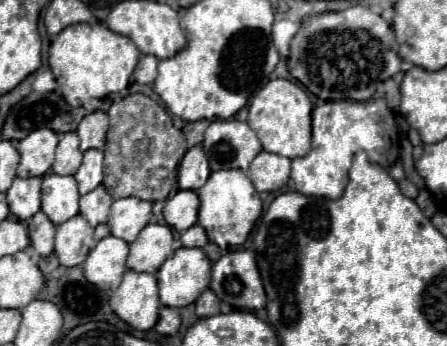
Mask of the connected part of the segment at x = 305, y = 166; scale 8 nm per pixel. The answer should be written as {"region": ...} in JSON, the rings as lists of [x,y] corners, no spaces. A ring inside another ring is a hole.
{"region":[[[344,99],[340,101],[331,100],[331,101],[326,101],[323,105],[316,107],[316,109],[312,111],[312,151],[310,151],[310,153],[308,153],[306,157],[298,157],[298,159],[292,159],[292,175],[290,175],[290,177],[292,177],[292,181],[296,183],[296,191],[298,191],[298,193],[304,193],[304,195],[314,195],[314,197],[328,197],[328,199],[338,199],[338,197],[342,197],[342,193],[344,193],[344,189],[346,189],[346,181],[348,181],[348,159],[350,159],[350,165],[351,165],[352,155],[354,155],[356,151],[366,151],[366,153],[368,153],[368,159],[370,159],[370,161],[374,161],[374,163],[380,163],[382,167],[388,167],[388,165],[392,167],[392,165],[394,165],[394,161],[398,159],[398,153],[400,153],[400,141],[398,141],[398,133],[396,133],[396,123],[394,123],[394,113],[392,113],[392,111],[388,109],[388,105],[386,105],[386,99],[370,99],[368,101],[354,101],[351,99]]]}

